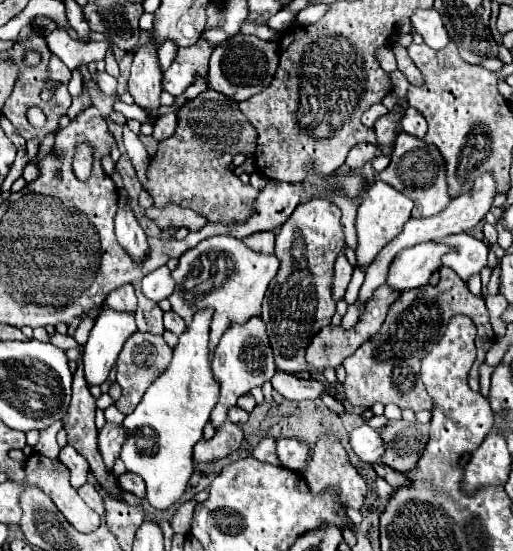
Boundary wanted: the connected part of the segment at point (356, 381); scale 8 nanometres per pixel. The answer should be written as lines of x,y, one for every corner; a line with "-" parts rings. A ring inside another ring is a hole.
441,268
441,278
435,286
425,284
423,288
413,288
401,292
397,302
389,308
387,320
383,322
379,334
365,342
353,356
349,356
343,366
347,378
343,382
343,394
351,406
369,408
373,402
381,404
397,404
399,408
411,408
413,412
431,410
431,398
419,380
421,358
431,350
431,346
439,340
441,332
451,316
465,314
477,326
477,360
469,372
469,386
471,390
479,390
479,366
485,362
485,352
495,342
495,334
491,324
483,324
483,312
487,318
487,308
481,296
473,296
467,284
457,278
453,270

